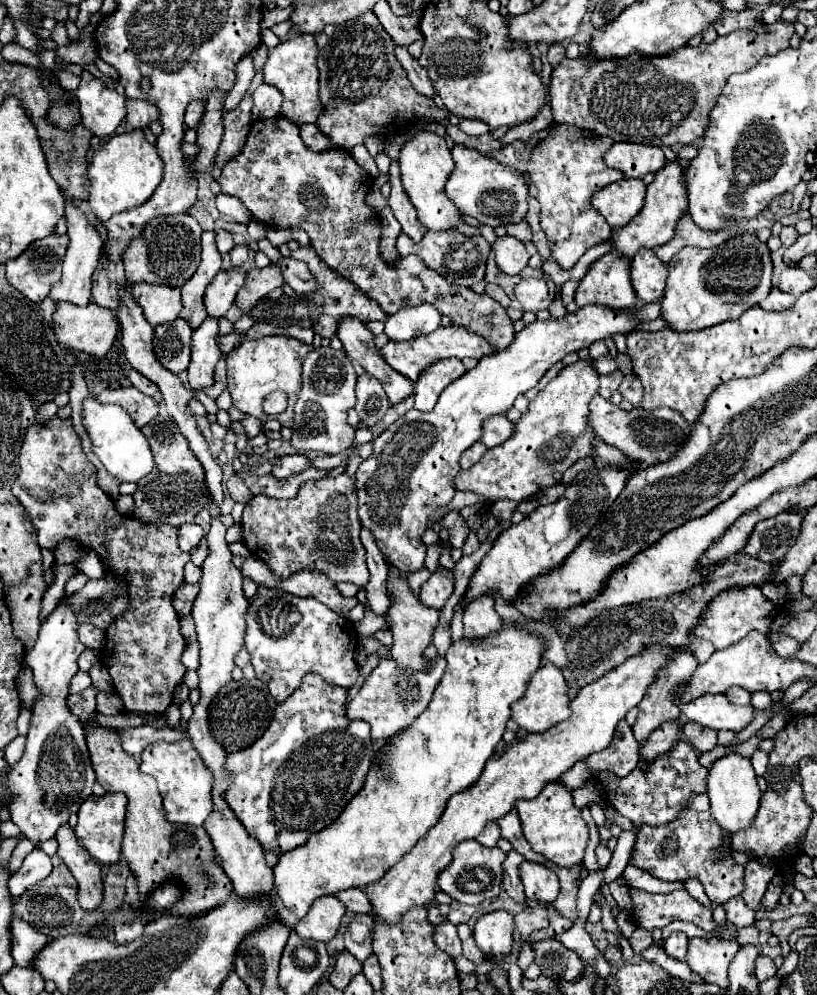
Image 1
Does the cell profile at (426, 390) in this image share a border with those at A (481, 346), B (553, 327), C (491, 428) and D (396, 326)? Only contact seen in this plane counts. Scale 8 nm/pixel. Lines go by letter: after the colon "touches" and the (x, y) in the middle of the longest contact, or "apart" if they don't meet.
A: touches (437, 361)
B: touches (440, 394)
C: apart
D: apart

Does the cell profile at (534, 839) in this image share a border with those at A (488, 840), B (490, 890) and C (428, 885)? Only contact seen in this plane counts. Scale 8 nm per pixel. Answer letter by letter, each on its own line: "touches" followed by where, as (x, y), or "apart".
A: apart
B: apart
C: touches (536, 796)

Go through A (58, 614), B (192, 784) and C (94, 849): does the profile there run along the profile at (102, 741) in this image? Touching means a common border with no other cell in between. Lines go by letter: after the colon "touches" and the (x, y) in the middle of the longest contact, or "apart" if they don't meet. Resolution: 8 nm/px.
A: touches (88, 751)
B: touches (161, 799)
C: touches (125, 816)

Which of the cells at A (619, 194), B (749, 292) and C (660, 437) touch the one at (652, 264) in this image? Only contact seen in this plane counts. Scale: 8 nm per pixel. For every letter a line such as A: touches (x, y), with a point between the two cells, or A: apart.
A: apart
B: touches (665, 283)
C: apart

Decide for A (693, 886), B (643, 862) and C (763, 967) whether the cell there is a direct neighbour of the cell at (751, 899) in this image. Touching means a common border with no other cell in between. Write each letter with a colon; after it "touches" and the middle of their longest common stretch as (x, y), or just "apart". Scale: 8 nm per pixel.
A: apart
B: touches (743, 879)
C: apart

